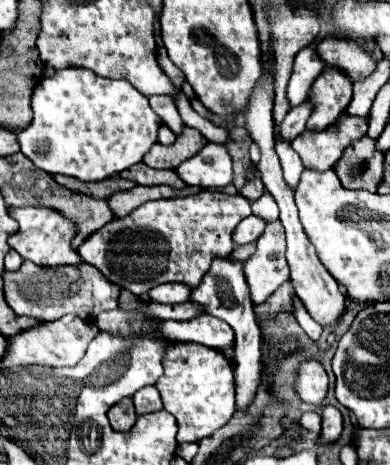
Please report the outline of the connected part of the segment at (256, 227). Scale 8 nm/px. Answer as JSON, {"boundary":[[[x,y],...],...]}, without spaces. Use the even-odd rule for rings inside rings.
{"boundary":[[[252,214],[252,216],[248,216],[246,220],[242,220],[242,222],[238,224],[238,228],[234,230],[232,240],[234,240],[234,244],[244,246],[244,244],[248,244],[248,242],[258,240],[258,238],[262,236],[264,228],[266,228],[266,220]]]}

